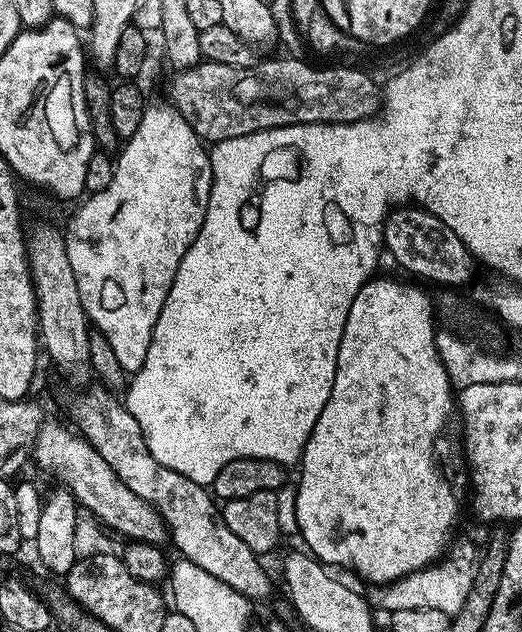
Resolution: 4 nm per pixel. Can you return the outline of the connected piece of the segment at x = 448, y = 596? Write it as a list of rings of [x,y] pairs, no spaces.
[[[464,541],[461,545],[453,544],[446,556],[435,565],[427,565],[425,569],[414,571],[390,585],[381,585],[371,590],[370,601],[377,610],[385,609],[385,614],[394,611],[414,611],[415,609],[433,609],[449,615],[462,611],[462,603],[466,603],[466,595],[472,590],[474,562],[478,557],[477,546]]]

